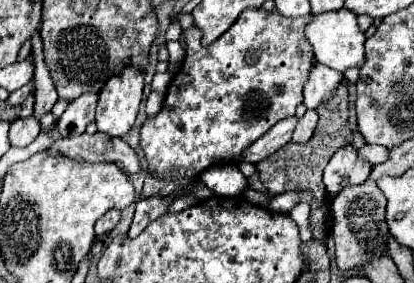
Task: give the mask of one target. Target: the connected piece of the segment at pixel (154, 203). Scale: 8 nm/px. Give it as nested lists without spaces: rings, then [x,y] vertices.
[[[165,197],[141,199],[137,203],[137,209],[135,209],[135,217],[133,217],[133,223],[129,229],[129,237],[137,237],[151,221],[155,221],[159,215],[167,213],[167,207],[169,207],[169,203]]]

